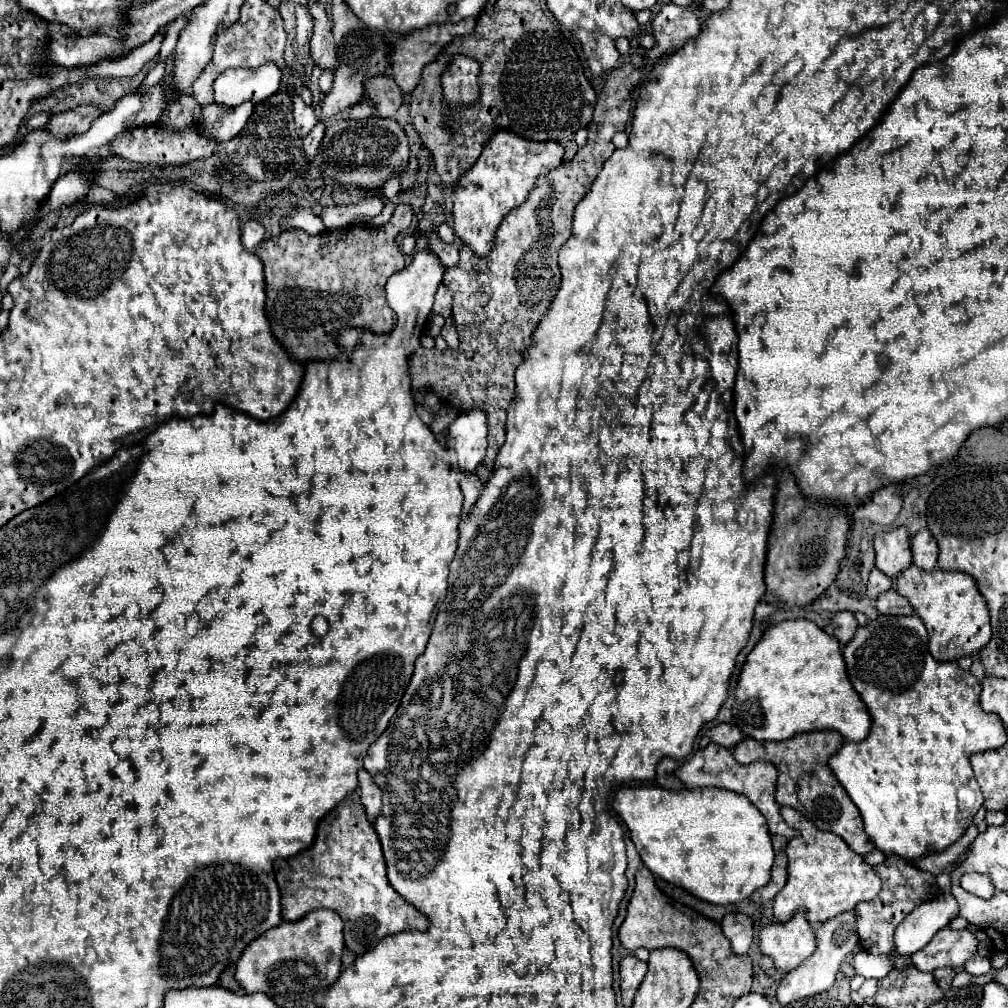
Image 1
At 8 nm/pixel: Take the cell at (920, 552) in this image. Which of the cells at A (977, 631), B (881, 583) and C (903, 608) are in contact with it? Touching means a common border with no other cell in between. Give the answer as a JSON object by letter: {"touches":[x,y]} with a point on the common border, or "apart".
{"A":{"touches":[923,568]},"B":"apart","C":"apart"}

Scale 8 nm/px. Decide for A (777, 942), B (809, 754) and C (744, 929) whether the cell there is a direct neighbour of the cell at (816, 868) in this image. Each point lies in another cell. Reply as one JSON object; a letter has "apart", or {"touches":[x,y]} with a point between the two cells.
{"A":{"touches":[793,914]},"B":{"touches":[823,830]},"C":"apart"}

